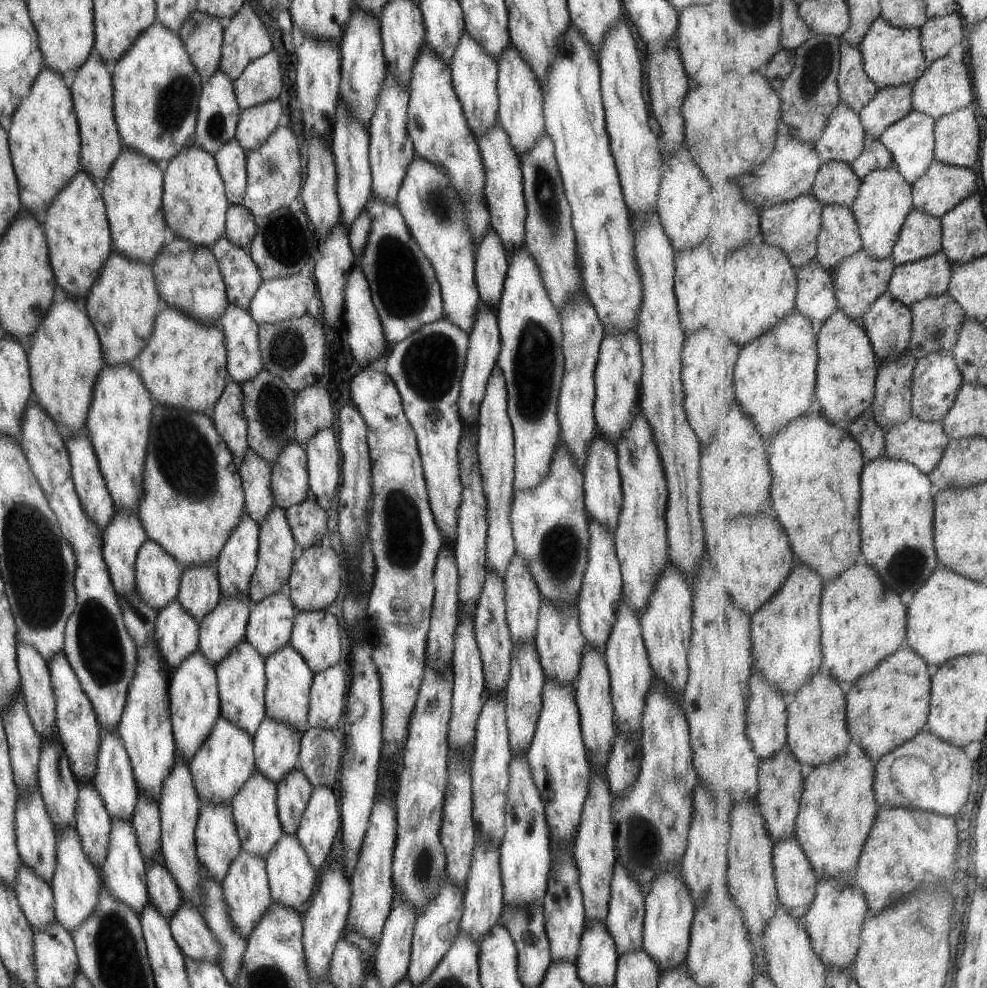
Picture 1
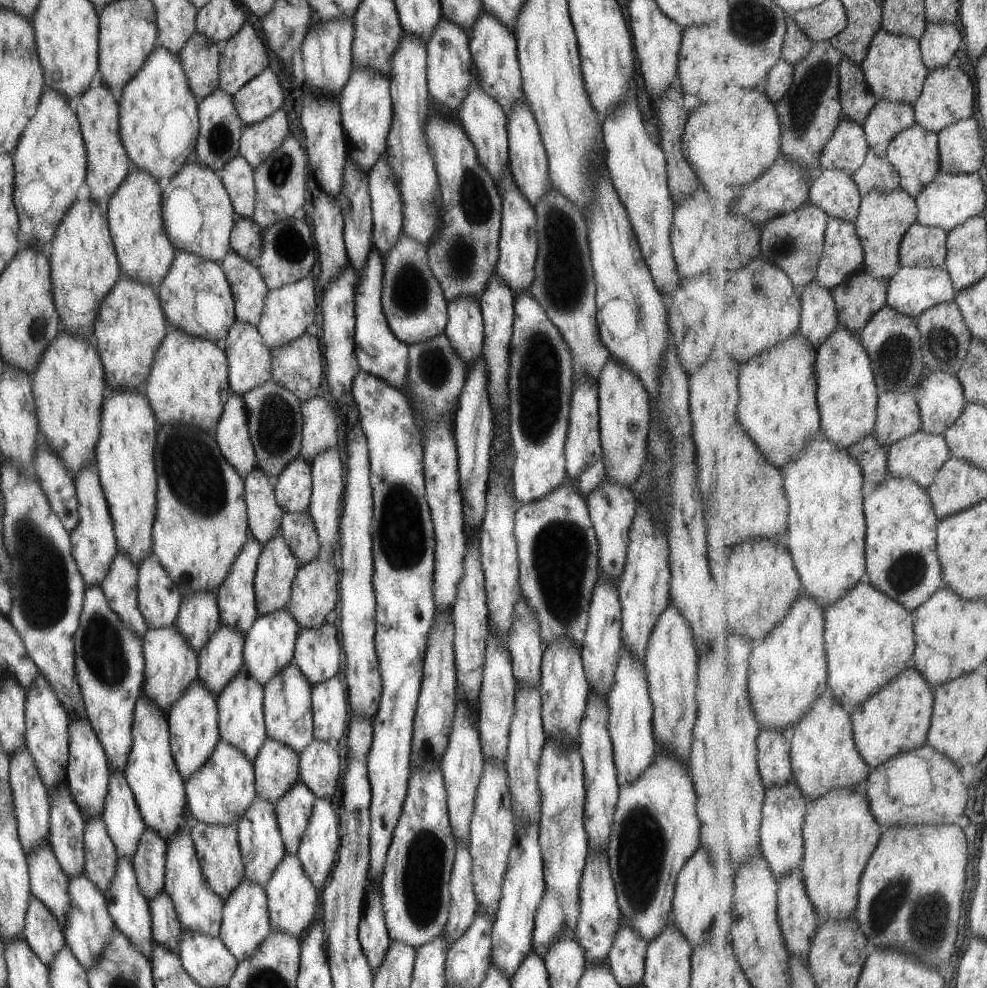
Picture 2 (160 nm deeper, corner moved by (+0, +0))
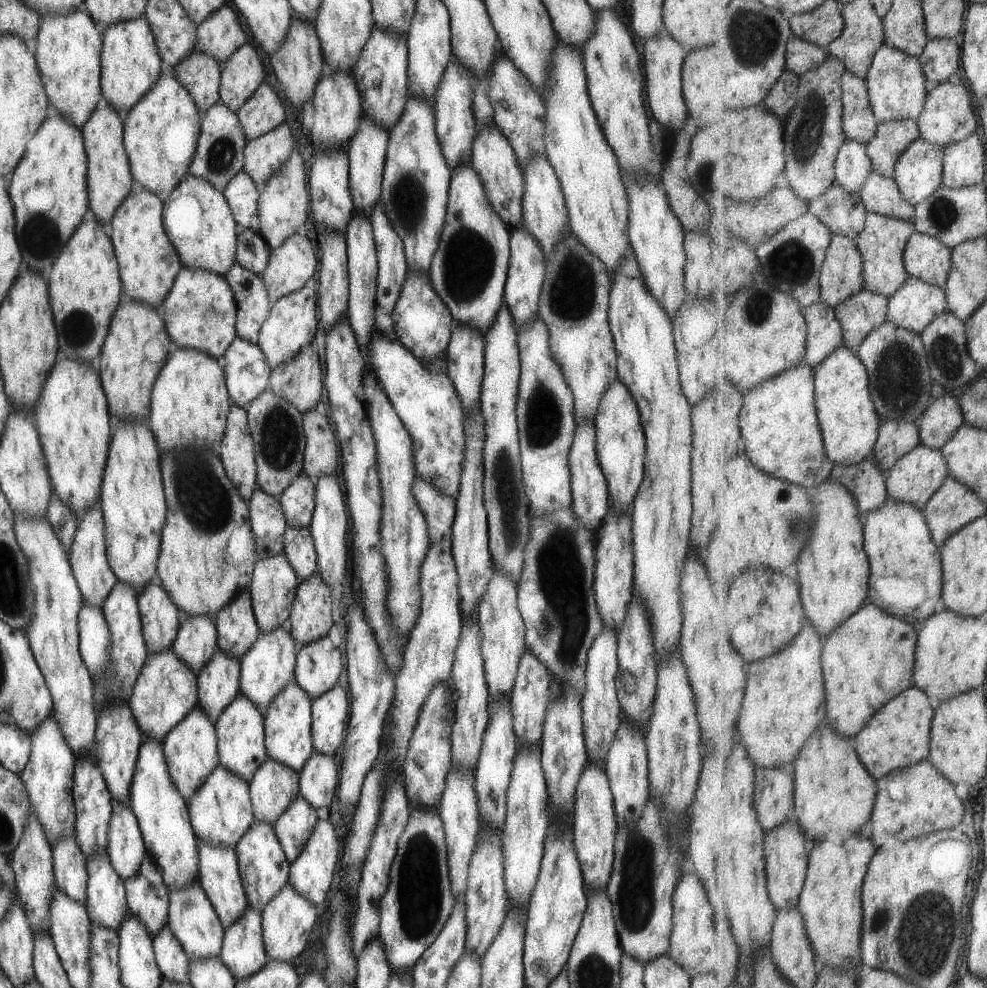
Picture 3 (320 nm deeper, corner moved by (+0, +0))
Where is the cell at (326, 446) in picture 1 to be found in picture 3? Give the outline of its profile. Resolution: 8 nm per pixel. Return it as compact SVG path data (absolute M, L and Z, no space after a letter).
M335 474L319 477L314 489L314 509L312 510L308 529L316 552L316 571L329 587L345 576L345 568L347 568L347 542L345 542L345 536L347 536L346 498L342 485L337 482Z

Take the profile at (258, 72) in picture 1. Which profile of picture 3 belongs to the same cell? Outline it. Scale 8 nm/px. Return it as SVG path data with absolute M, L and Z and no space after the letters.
M265 83L255 89L235 114L249 140L273 130L285 118L277 95Z

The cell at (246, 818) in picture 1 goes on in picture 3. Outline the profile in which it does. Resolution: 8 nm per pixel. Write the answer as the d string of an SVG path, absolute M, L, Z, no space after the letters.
M254 819L237 841L234 851L245 898L253 909L261 911L267 902L279 892L279 889L287 883L288 877L289 862L285 858L273 827Z

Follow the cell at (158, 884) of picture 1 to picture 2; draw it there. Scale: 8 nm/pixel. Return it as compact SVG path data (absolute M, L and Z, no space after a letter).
M161 890L148 902L148 909L151 938L177 955L182 928L171 899Z

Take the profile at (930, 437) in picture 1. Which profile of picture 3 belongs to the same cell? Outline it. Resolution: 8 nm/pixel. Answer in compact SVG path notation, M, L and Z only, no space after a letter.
M921 444L906 454L889 473L885 473L885 476L889 500L914 504L922 511L943 486L949 476L949 469L942 449L932 449Z

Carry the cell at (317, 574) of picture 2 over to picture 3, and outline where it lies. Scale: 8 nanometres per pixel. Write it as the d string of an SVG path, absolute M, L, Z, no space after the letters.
M317 571L299 581L286 623L287 632L291 635L297 648L322 639L329 632L335 621L331 617L331 608L333 608L331 605L333 604L329 587L323 582Z

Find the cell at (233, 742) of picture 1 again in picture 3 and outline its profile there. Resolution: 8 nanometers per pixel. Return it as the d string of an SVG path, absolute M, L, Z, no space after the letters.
M215 765L213 772L187 800L189 820L197 839L214 847L233 849L254 821L248 784L243 779Z

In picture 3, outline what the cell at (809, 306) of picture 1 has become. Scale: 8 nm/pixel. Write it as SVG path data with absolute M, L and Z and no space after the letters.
M822 300L802 309L808 324L806 362L815 370L839 347L844 346L844 334L836 309Z

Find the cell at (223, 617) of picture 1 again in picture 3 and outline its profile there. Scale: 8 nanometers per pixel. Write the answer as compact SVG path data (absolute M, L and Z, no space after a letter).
M217 648L196 676L197 705L213 724L222 713L222 710L239 694L238 676L240 664L238 660L223 651L219 651Z

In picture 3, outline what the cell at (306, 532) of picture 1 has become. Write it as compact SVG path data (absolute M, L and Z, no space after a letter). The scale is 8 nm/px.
M287 527L284 532L282 552L301 581L311 576L316 570L316 552L307 527L294 529Z

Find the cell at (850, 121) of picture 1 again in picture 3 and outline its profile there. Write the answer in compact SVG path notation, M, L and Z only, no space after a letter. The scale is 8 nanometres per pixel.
M846 138L836 161L836 184L851 194L860 193L873 168L867 147Z

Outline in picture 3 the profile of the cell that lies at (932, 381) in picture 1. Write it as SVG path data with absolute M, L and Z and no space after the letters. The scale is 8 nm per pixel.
M937 391L936 396L936 401L922 414L918 427L923 445L943 449L966 422L955 393Z

